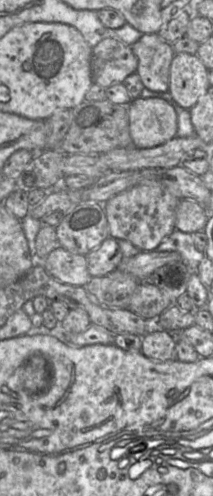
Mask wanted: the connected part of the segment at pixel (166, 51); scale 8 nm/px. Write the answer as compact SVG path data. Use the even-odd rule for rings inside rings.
M143 34L131 49L138 59L136 73L144 85L144 88L153 92L168 92L170 64L175 55L172 44L163 41L157 34Z

